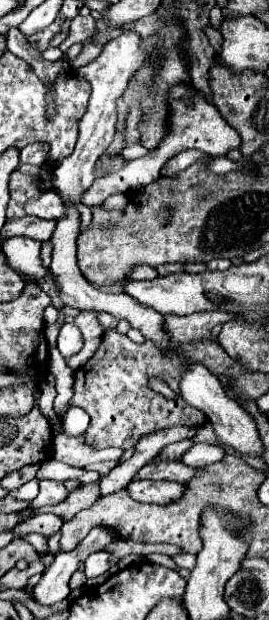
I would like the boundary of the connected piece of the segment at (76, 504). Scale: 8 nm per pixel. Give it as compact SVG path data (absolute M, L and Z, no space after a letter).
M98 482L94 484L88 484L88 486L80 486L76 488L74 492L68 494L68 498L60 504L54 504L54 506L42 506L42 508L26 508L20 512L22 516L22 522L28 520L30 516L36 516L36 514L44 514L44 512L50 512L50 514L56 514L60 518L64 518L66 522L72 520L80 510L86 510L90 508L92 504L96 504L100 500L100 488L98 488Z

